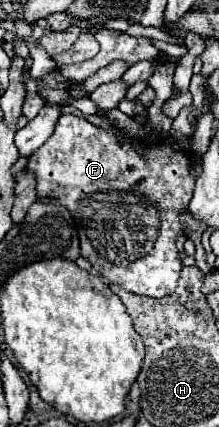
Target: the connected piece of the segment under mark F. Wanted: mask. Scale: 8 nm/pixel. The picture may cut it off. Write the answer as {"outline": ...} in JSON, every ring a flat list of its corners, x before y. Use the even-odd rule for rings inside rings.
{"outline":[[63,114,57,120,53,136,37,152,33,152,29,156,27,168,31,172,35,172,35,176,37,176,39,198,41,200,51,200,55,204,61,204,73,214,73,218,77,222,77,230,79,230,79,240,81,240,81,256,87,258,91,262,91,266,103,278,107,278,111,284,123,286,125,290,129,290,133,294,143,294,143,296,151,296,151,298,161,298,161,296,167,296,167,294,171,294,175,290,177,280,179,280,179,272,181,272,181,260,179,260,177,250,175,250,175,240,177,240,177,236,183,234,183,226,179,222,179,214,187,210,187,204,191,200,191,192,193,192,193,186,195,186,195,178,193,178,193,172,191,172,193,158,187,152,183,152,183,150,181,152,173,152,171,146,165,146,165,148,153,146,153,148,147,148,145,156,139,156,137,150,133,150,131,144,117,142,117,138,111,132,105,132,105,130,89,124,85,118,79,118,79,116,73,116,73,114]]}

